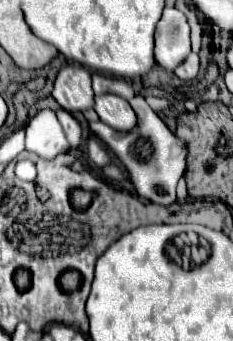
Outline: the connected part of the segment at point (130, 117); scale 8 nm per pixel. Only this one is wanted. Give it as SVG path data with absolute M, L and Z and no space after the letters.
M102 94L96 96L96 104L94 104L96 114L100 116L100 120L108 126L112 126L114 130L132 130L136 126L136 114L130 108L130 104L116 96L116 94Z

